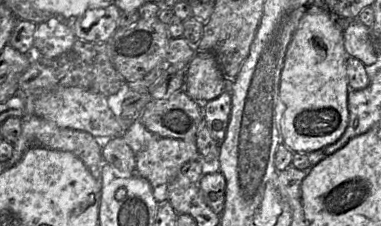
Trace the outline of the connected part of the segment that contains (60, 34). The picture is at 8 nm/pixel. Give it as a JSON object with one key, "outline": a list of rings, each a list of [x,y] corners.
{"outline":[[[53,16],[37,25],[33,51],[37,56],[55,58],[68,51],[75,40],[71,22]]]}

